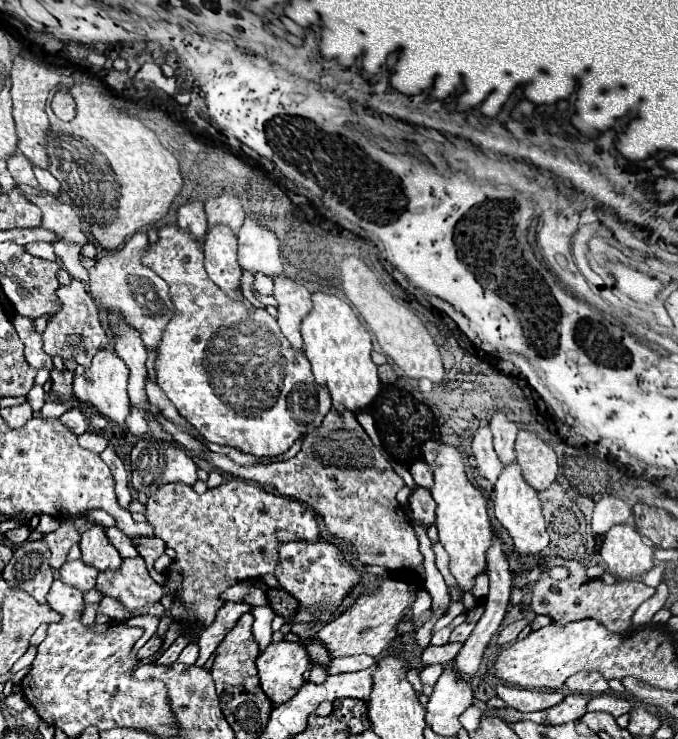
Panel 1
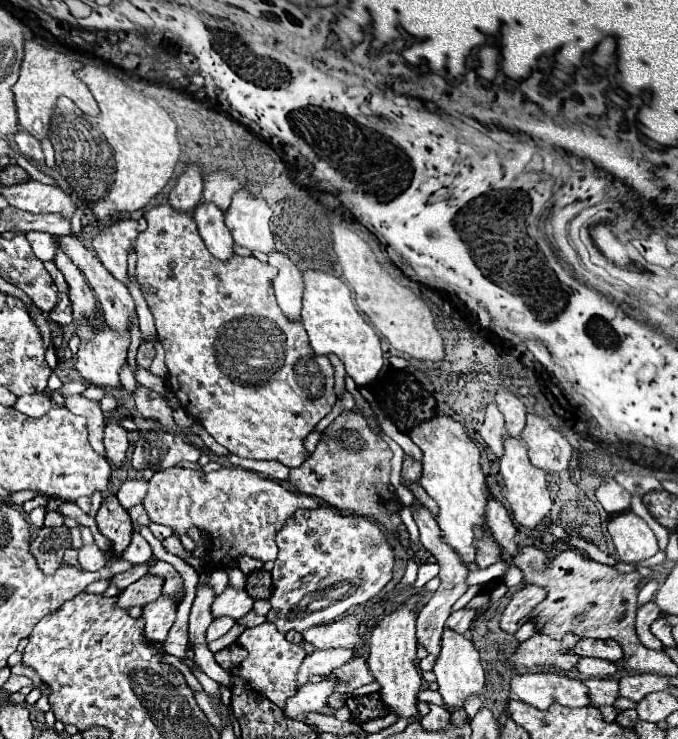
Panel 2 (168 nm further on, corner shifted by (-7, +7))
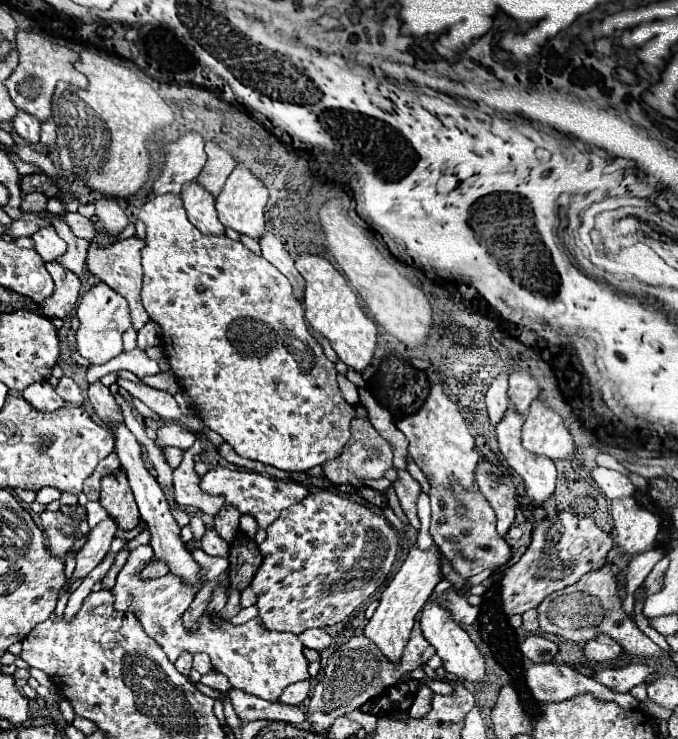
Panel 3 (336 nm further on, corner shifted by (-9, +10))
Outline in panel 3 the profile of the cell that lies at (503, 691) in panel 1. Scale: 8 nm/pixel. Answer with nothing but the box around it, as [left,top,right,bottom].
[526,662,640,710]

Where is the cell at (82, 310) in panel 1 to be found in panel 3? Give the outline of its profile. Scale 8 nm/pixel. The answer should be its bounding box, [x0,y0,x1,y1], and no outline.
[54,220,88,284]

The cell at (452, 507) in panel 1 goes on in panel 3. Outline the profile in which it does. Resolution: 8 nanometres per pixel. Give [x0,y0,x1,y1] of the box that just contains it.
[396,386,480,490]

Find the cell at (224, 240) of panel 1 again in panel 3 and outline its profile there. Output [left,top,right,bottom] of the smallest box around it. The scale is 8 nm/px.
[182,182,224,236]

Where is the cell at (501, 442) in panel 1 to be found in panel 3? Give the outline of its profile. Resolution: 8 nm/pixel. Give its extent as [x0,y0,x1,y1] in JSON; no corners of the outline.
[508,372,538,416]

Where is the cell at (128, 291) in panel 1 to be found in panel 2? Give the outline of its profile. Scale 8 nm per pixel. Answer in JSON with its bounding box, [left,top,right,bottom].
[92,219,138,283]

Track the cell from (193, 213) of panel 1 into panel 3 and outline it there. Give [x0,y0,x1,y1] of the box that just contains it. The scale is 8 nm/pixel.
[154,132,206,194]

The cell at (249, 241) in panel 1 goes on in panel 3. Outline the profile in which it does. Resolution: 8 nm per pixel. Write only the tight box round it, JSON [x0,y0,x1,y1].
[216,164,268,240]

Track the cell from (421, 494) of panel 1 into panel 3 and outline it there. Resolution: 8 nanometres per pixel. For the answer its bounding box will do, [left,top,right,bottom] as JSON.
[360,390,408,470]

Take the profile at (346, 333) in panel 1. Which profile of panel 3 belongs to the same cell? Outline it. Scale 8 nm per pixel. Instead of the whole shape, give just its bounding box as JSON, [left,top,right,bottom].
[296,254,376,372]

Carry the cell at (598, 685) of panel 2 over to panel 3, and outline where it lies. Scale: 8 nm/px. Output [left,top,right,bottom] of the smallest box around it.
[596,664,654,692]

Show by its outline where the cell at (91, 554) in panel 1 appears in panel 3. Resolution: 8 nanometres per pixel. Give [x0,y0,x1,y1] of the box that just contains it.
[100,472,140,530]

